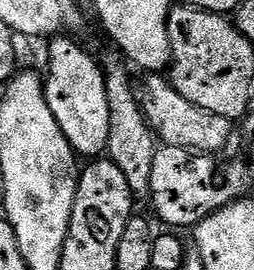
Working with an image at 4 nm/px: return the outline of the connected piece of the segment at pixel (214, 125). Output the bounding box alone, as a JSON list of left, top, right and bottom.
[140,73,231,152]

